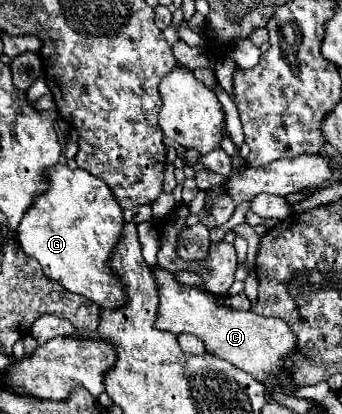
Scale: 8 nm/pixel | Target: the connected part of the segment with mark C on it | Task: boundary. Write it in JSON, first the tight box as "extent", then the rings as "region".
{"extent":[151,266,295,392],"region":[[[151,266],[157,292],[159,292],[159,312],[157,312],[157,328],[169,330],[173,334],[191,332],[205,340],[205,348],[209,354],[219,356],[237,368],[245,370],[253,378],[257,378],[261,384],[265,384],[267,392],[271,392],[273,382],[279,384],[277,372],[285,370],[281,360],[287,354],[295,352],[295,334],[283,320],[279,318],[265,318],[259,314],[253,314],[249,310],[235,310],[223,300],[227,296],[215,296],[207,290],[187,286],[177,282],[173,272],[167,272],[165,268]]]}

